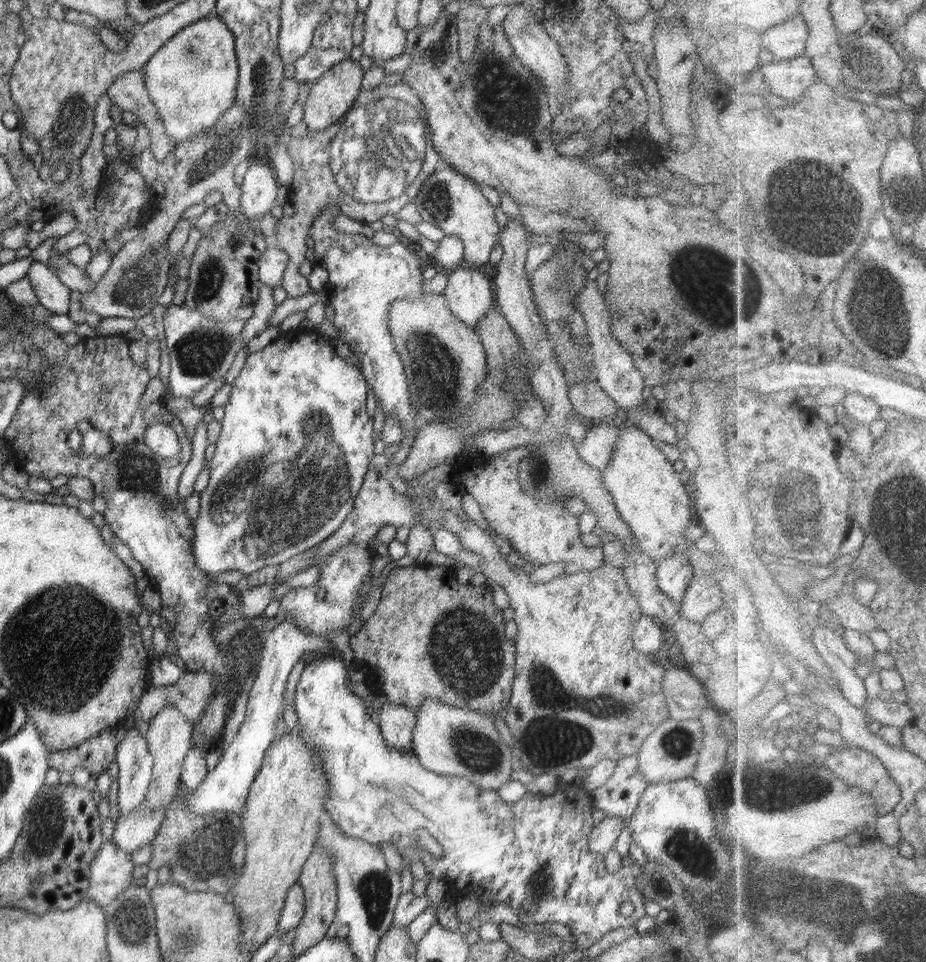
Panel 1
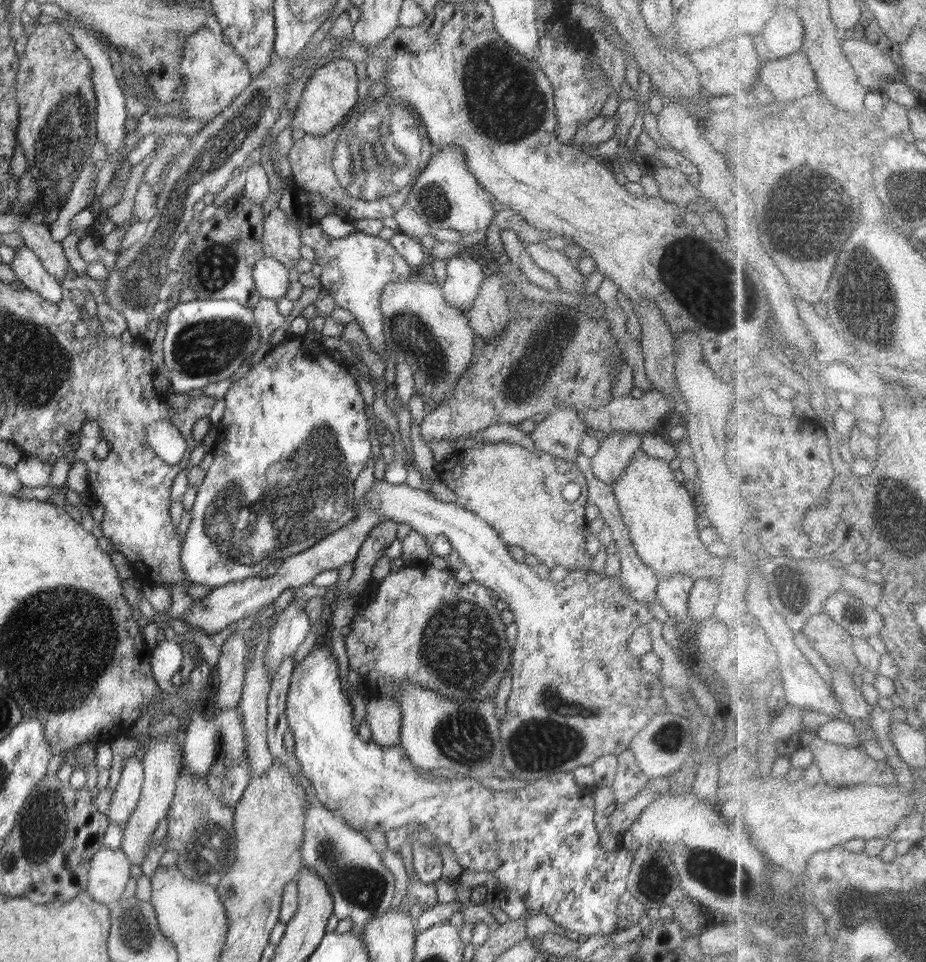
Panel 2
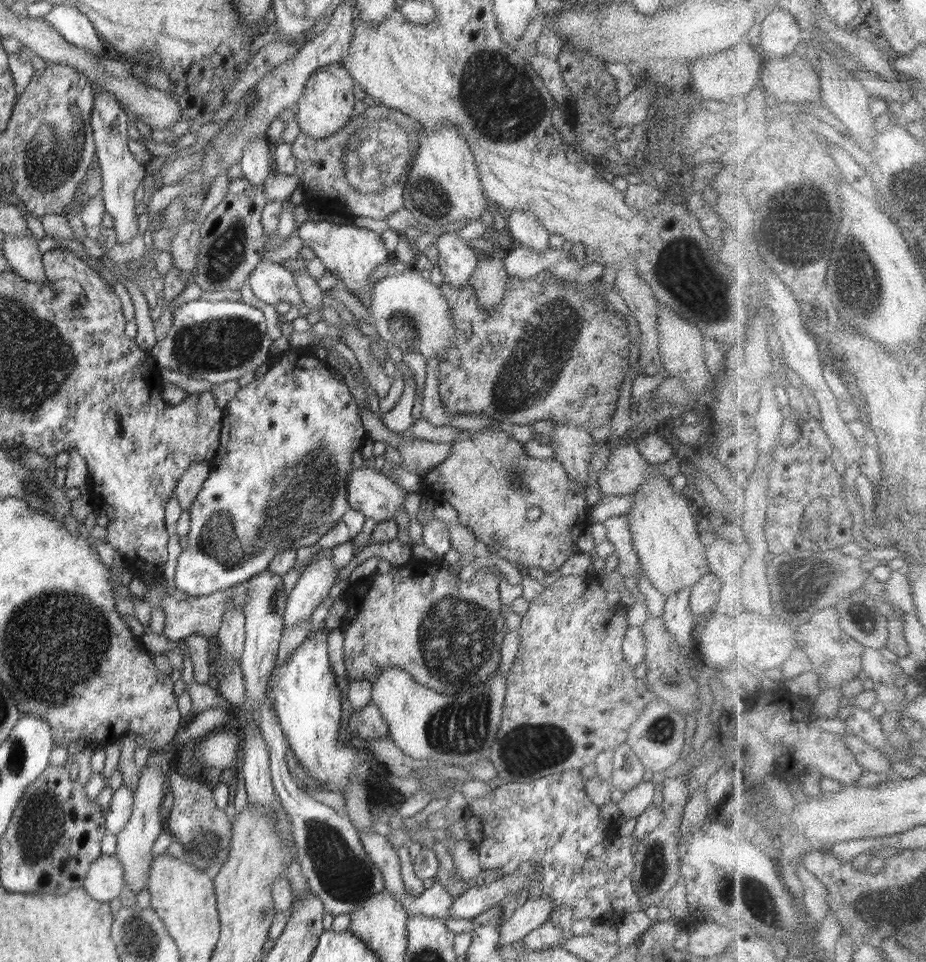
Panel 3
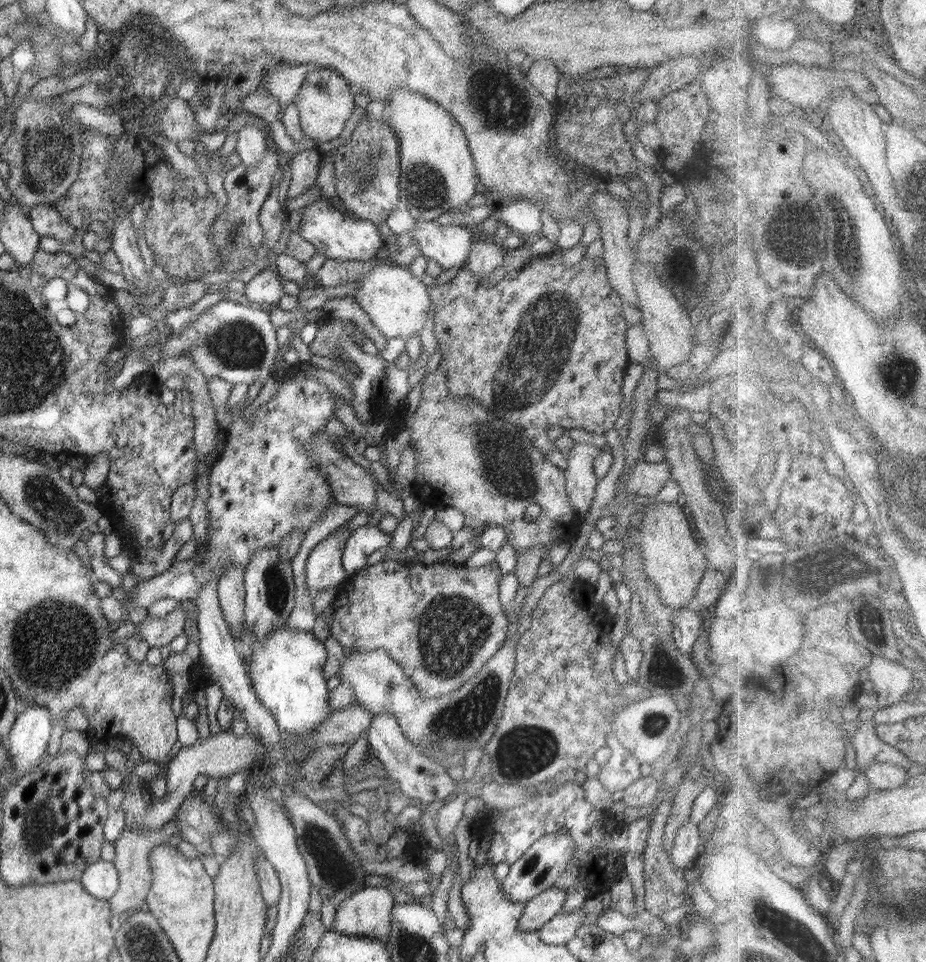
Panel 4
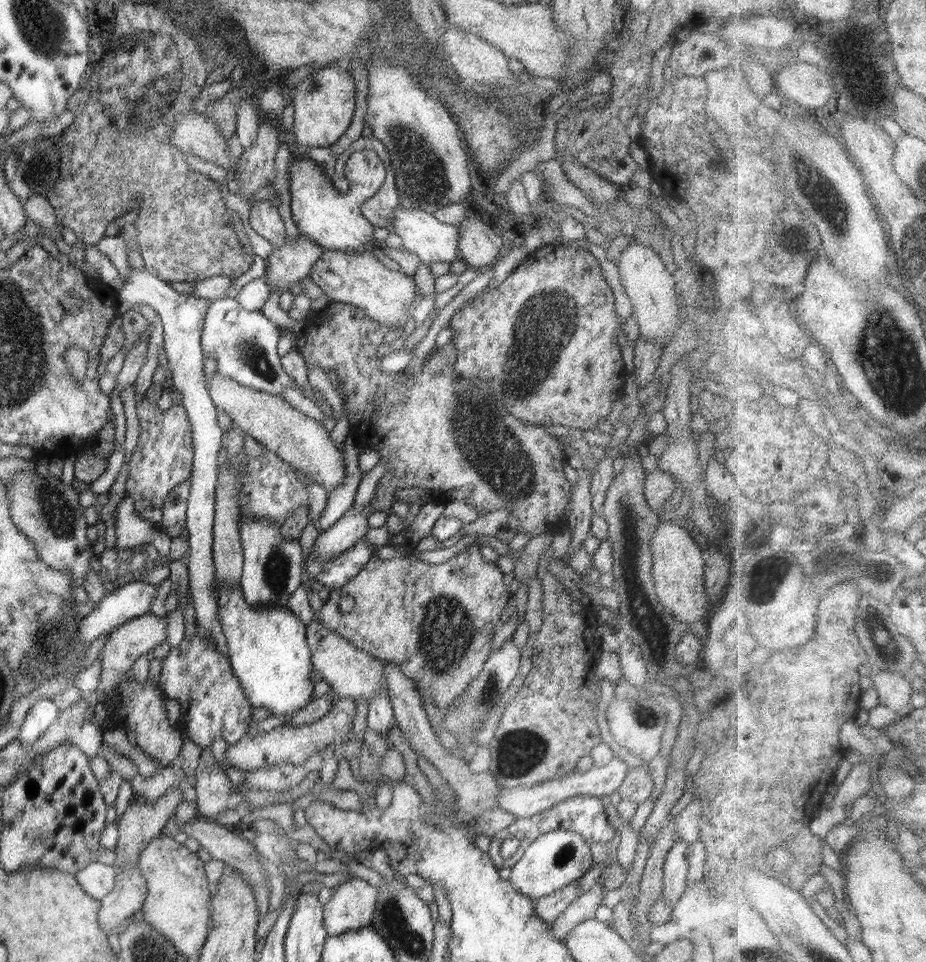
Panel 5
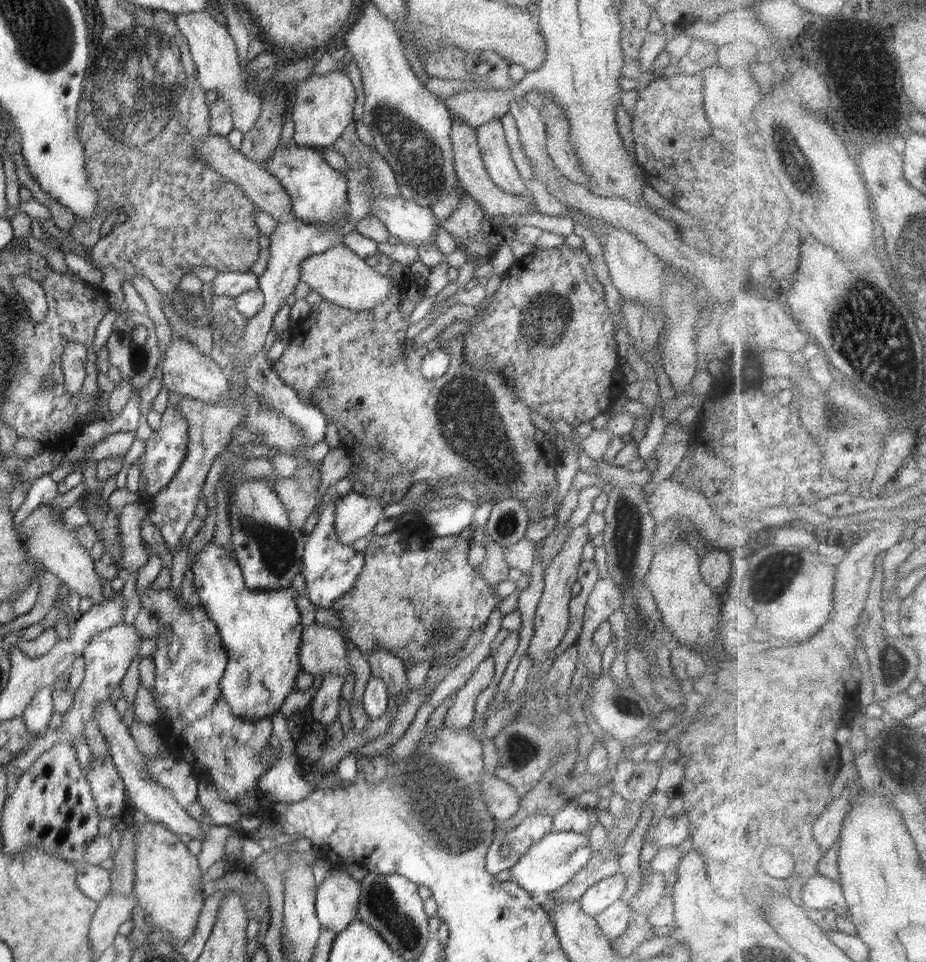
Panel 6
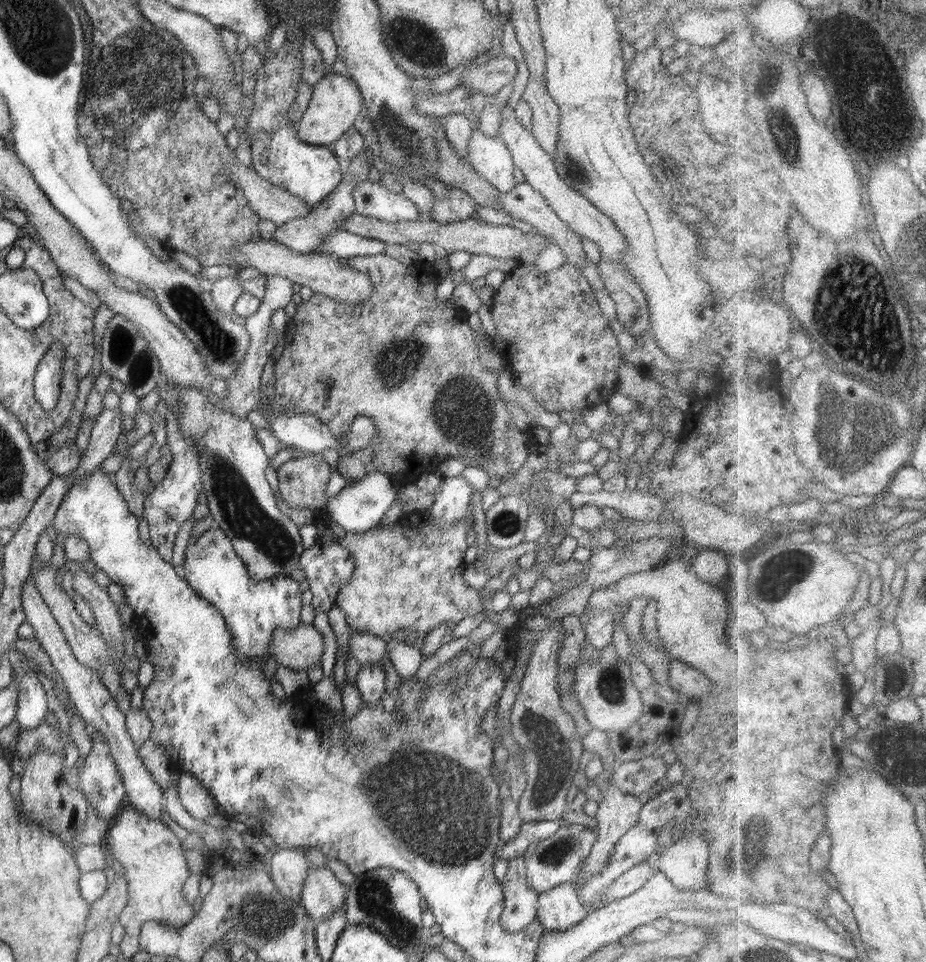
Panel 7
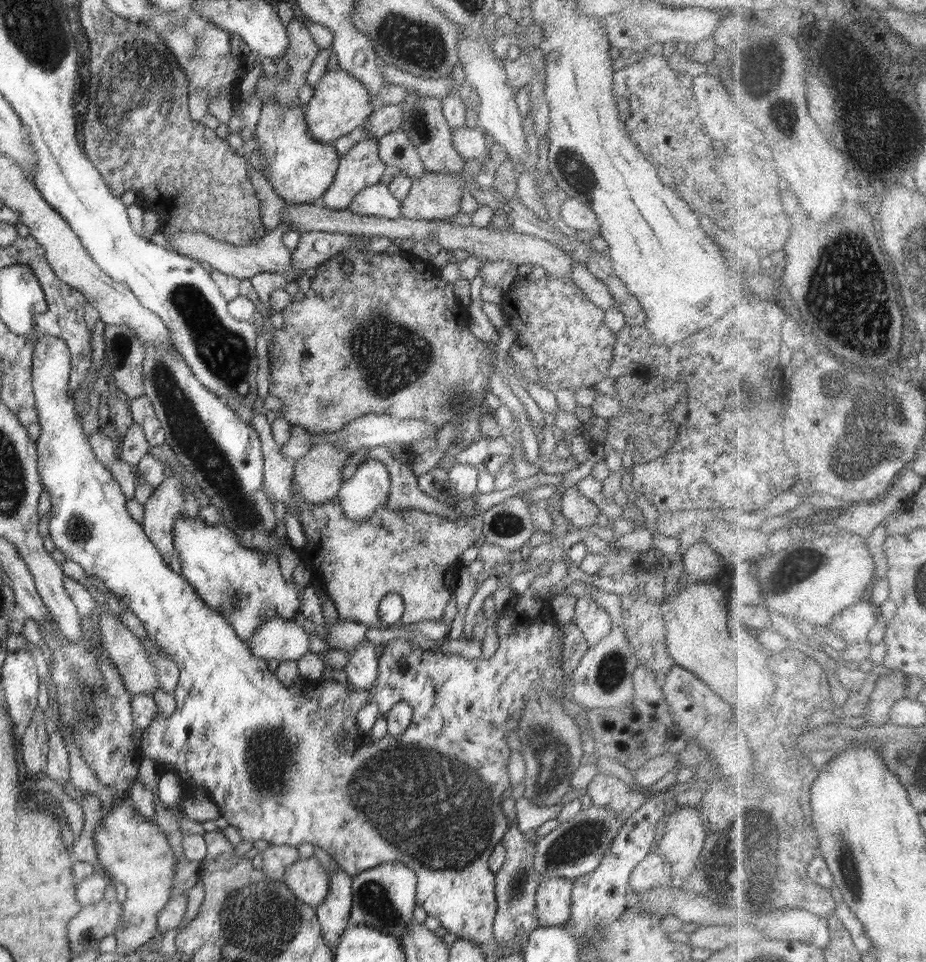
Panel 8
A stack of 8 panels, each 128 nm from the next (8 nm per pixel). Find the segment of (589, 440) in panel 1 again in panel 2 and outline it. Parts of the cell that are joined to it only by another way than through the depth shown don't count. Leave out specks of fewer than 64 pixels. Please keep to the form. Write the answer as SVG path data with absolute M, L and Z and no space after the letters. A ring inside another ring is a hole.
M614 431L600 435L600 447L591 458L594 477L612 486L640 448L641 435L638 433Z

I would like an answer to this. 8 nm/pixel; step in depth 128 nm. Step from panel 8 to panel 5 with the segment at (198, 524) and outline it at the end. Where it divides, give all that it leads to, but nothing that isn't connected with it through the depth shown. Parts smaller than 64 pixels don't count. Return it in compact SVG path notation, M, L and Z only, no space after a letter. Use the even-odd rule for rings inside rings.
M216 580L214 589L229 663L252 708L262 706L282 718L300 712L312 700L315 685L309 674L313 671L312 651L306 640L306 625L288 608L252 609L245 602L240 584L226 588Z

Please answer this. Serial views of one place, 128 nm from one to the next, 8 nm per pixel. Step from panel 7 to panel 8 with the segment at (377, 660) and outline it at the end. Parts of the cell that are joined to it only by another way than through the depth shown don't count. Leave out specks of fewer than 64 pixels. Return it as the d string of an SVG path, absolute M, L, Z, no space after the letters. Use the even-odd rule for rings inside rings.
M338 618L338 622L327 624L328 633L324 640L330 648L340 649L343 651L354 652L362 642L366 642L366 630L363 624L352 622L352 620L342 620Z

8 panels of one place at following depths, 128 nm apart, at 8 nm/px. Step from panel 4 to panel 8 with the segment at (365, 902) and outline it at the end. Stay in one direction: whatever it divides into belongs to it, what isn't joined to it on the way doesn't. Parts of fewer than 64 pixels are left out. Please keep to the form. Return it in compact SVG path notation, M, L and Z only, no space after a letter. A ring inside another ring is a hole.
M316 857L299 859L285 873L284 884L298 900L314 910L326 900L330 891L331 874Z

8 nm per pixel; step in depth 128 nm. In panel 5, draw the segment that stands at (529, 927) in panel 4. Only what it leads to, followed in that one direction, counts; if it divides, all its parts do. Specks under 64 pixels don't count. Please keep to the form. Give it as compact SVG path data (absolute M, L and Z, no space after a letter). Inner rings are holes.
M577 882L571 883L554 891L553 894L534 899L534 914L548 924L553 923L566 910L566 907L579 896L576 892L577 888Z

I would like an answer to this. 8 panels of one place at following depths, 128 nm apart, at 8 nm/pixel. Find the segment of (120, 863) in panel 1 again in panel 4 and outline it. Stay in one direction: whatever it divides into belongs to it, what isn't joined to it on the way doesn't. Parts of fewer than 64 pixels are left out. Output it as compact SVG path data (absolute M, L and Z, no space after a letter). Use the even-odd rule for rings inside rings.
M101 859L84 872L79 884L94 898L110 901L119 888L118 870L112 861Z

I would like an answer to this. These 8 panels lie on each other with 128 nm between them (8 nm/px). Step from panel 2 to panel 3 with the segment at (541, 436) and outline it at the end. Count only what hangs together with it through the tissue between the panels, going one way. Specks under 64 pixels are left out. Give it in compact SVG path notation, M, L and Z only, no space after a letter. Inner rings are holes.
M560 425L550 435L550 446L556 459L564 466L571 480L587 486L590 459L596 441L590 432L576 425Z

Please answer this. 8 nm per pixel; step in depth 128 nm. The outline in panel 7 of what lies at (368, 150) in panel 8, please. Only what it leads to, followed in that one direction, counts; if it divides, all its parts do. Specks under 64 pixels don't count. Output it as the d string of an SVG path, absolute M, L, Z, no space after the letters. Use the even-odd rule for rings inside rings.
M365 149L364 152L358 154L356 158L350 160L348 170L346 174L342 176L338 188L336 188L330 196L326 196L317 207L314 207L312 212L304 217L292 219L284 224L277 225L273 239L280 242L280 244L284 244L284 246L288 246L288 248L292 248L292 250L296 250L296 252L312 253L312 250L318 248L330 234L334 234L336 230L340 230L342 222L344 222L350 214L355 213L353 196L356 183L368 179L369 166L372 159L368 159L367 153L368 150Z

